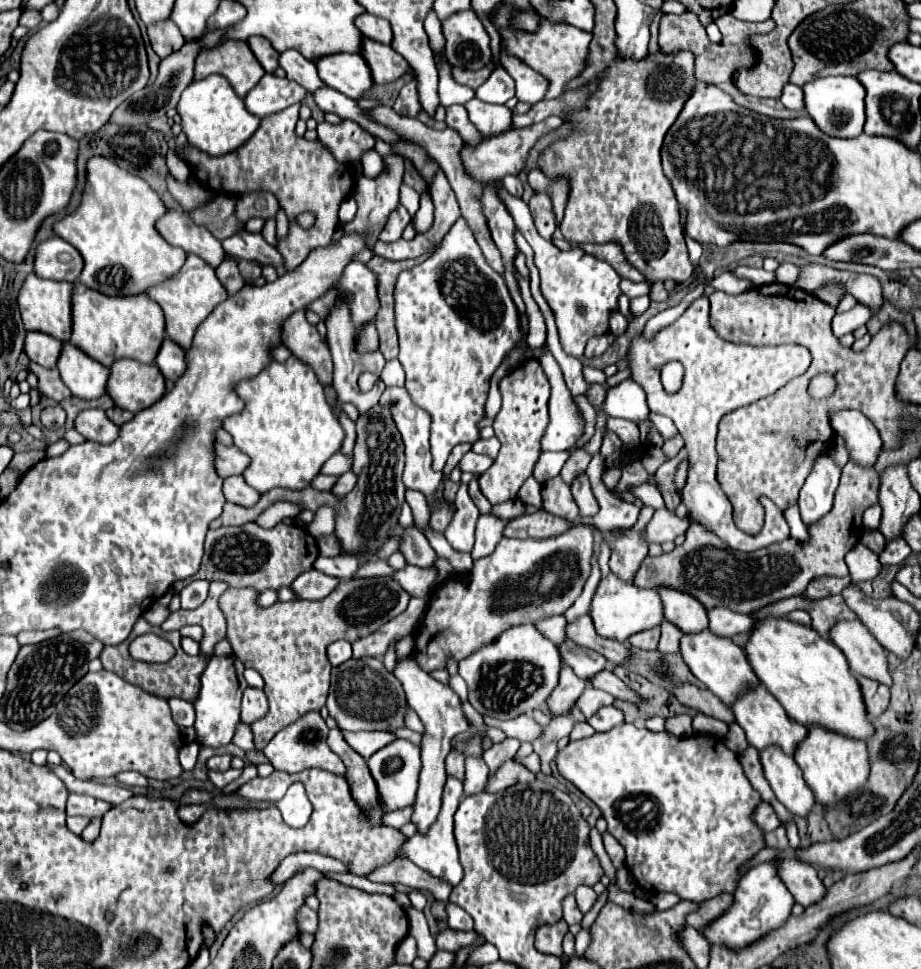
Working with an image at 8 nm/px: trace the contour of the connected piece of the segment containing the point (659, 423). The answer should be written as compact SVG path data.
M650 411L650 421L660 429L660 433L664 435L664 439L668 439L668 437L672 437L672 435L678 433L678 429L676 429L674 423L672 423L672 419L668 419L668 417L664 417L664 415L658 415L658 413L652 413L652 411Z

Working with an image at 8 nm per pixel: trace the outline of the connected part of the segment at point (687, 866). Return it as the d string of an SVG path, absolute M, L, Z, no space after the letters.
M622 723L616 725L614 729L606 731L606 733L594 733L588 739L580 739L580 741L570 741L562 751L558 751L556 755L556 765L558 771L564 779L568 779L572 785L576 785L588 799L592 799L600 809L602 809L602 817L608 821L608 831L618 839L618 843L624 847L626 851L626 867L632 873L634 881L638 883L638 887L642 887L648 893L660 893L660 891L670 891L676 893L680 899L686 901L708 901L710 897L718 897L722 893L734 893L734 889L738 887L740 881L740 867L750 861L760 849L764 849L764 831L758 829L758 825L754 825L752 821L752 813L754 809L760 805L760 793L748 783L748 777L744 775L744 769L736 757L734 751L730 751L724 741L720 741L714 735L692 735L692 737L684 737L678 739L674 735L668 733L652 733L646 727L638 729L634 725Z

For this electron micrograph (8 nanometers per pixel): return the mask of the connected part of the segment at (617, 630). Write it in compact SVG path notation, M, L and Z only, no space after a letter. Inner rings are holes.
M608 573L608 577L604 577L598 583L588 615L592 617L598 635L610 637L616 641L626 641L630 635L640 633L644 629L652 629L664 621L662 603L656 589L640 589L628 581L614 577L614 573Z

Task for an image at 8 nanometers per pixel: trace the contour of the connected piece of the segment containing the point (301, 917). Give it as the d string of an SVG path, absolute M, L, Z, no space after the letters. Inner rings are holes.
M302 905L302 909L296 913L296 919L298 919L300 933L316 933L316 929L318 929L318 915L316 915L316 911L312 911L310 907Z

